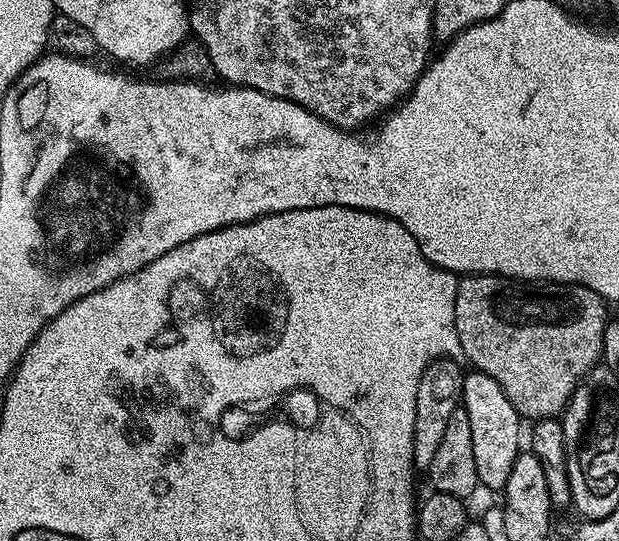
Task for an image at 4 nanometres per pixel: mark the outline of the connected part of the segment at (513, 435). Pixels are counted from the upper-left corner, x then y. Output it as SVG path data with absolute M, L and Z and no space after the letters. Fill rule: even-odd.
M479 371L469 372L465 376L462 407L466 415L470 415L470 436L474 439L474 464L478 467L480 485L496 491L503 490L506 479L510 479L510 467L514 467L514 459L522 452L522 418L510 399L506 399L502 387L498 387L490 375Z

